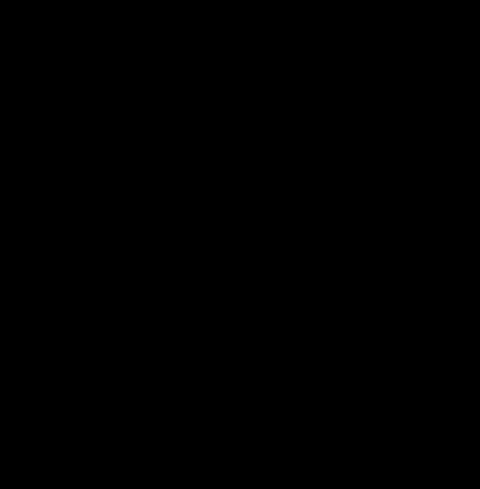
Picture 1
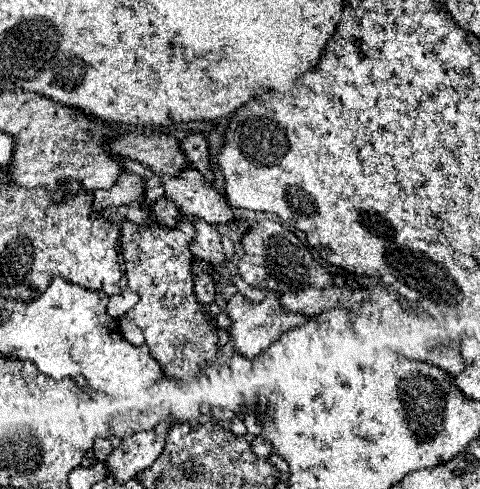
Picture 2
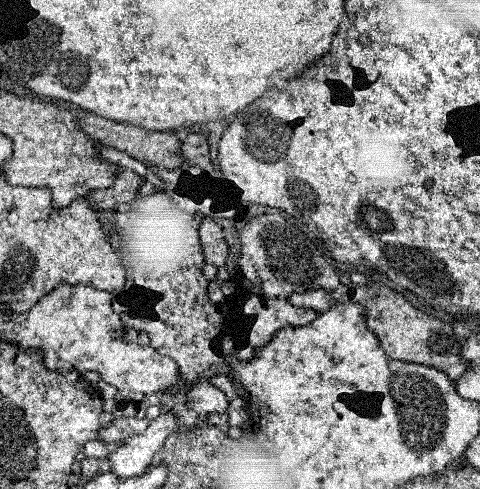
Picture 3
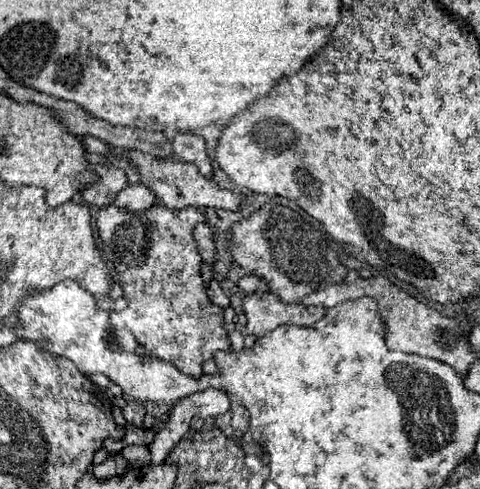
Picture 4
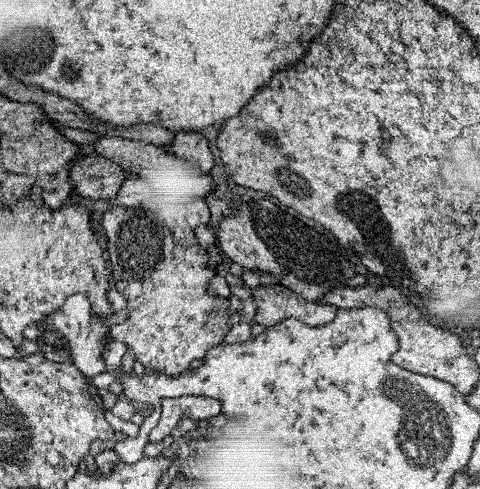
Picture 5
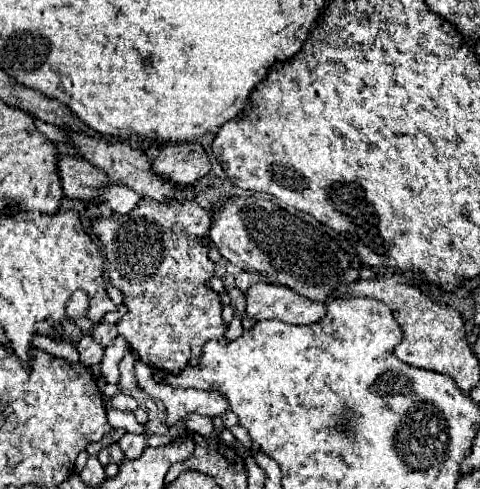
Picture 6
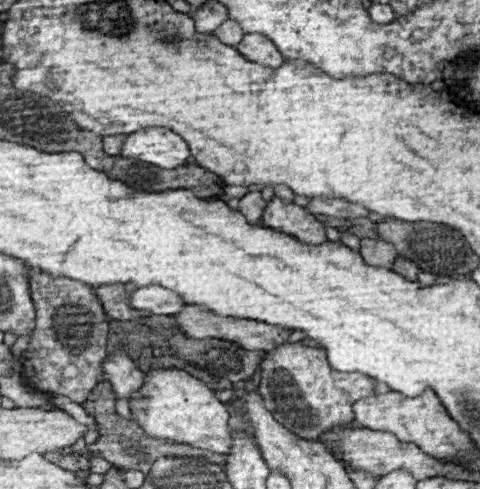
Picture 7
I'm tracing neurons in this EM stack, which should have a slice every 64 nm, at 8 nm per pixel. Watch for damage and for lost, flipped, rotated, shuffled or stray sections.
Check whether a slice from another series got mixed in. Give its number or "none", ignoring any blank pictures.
7

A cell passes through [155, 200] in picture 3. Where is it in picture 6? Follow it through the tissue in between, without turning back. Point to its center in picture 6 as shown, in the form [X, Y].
[122, 201]

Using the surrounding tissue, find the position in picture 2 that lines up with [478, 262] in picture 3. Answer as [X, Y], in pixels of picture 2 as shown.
[472, 264]

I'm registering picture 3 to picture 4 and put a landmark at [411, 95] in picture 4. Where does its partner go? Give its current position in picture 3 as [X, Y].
[413, 93]

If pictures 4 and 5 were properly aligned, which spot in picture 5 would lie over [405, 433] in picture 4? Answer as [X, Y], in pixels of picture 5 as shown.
[400, 441]

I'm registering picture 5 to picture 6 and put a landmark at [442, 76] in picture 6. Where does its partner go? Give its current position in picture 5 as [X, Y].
[445, 76]

